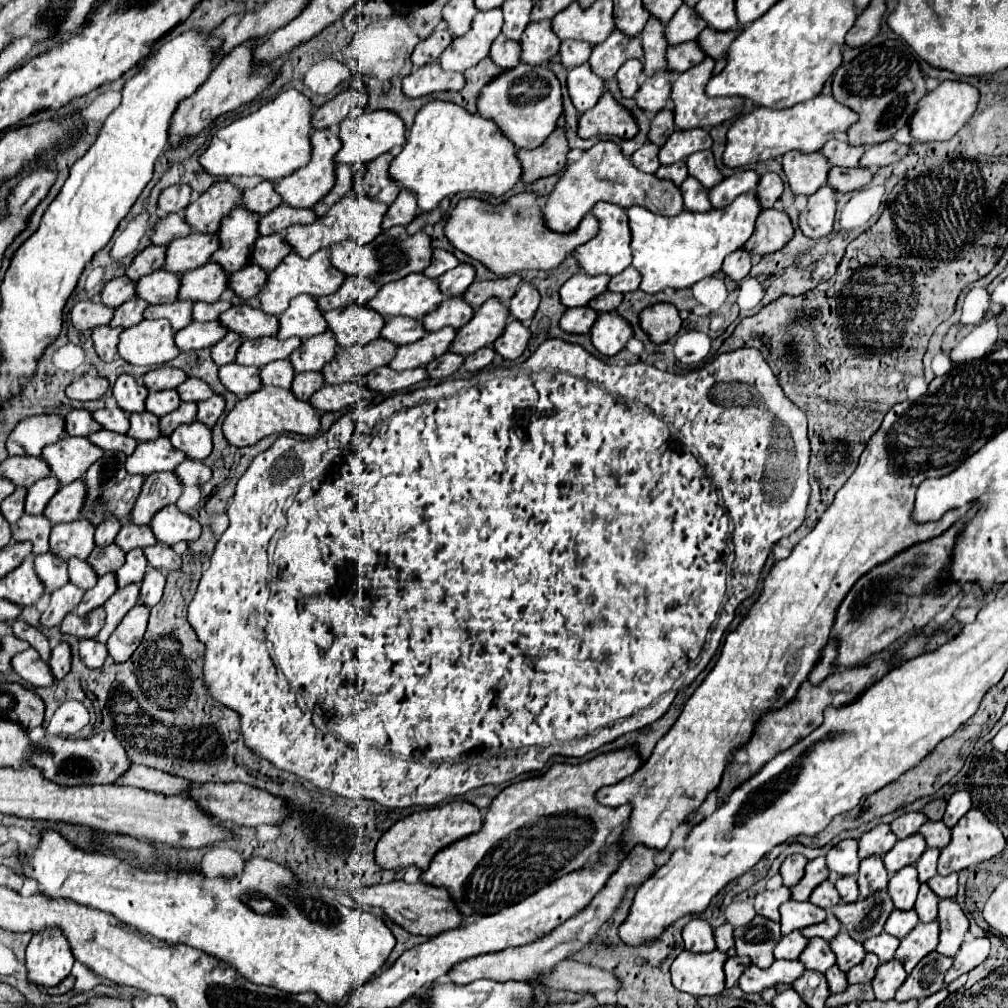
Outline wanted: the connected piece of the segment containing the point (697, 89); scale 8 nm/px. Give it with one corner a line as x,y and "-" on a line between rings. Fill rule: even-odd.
701,62
689,68
685,74
679,74
671,88
671,102
673,102
673,116
677,130
693,130
693,128
713,128
723,124
725,120
735,118
741,114
743,98
705,98
705,82
709,82
713,72
713,62

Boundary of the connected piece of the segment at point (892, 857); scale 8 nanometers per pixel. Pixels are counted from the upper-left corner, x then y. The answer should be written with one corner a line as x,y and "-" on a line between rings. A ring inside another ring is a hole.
913,834
913,838
905,838
905,842
897,842
889,850
889,854
885,854
883,858
885,870
893,876
897,870
915,864
923,852
925,852
925,840
919,834

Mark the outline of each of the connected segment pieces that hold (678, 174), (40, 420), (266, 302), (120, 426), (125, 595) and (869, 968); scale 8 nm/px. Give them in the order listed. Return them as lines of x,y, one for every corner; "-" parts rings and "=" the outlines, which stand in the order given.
677,162
677,164
671,164
671,166
661,166
661,168
655,172
655,176
661,178
661,180
669,180
669,182
673,182
675,186
679,186
679,184
687,178
685,162
=
41,414
21,420
7,438
9,456
39,456
47,444
53,444
63,434
65,422
55,414
=
317,250
313,256
305,258
297,258
297,254
289,254
283,258
283,262
267,276
267,282
263,286
263,290
259,292
259,300
261,300
261,310
267,314
281,314
287,306
289,300
299,296
299,294
309,294
313,298
319,296
329,296
333,294
341,282
345,280
345,276
337,270
333,270
333,266
329,266
329,254
327,250
=
103,408
103,410
97,410
93,414
95,422
101,424
103,430
109,430
109,432
117,432
117,434
125,434
129,430
129,418
123,410
109,410
109,408
=
129,586
127,590
117,590
107,602
105,602
105,626
101,628
101,632
95,636
97,642
107,642
107,638
111,636
111,632
117,628
117,624
123,620
123,616
137,604
139,600
139,586
=
867,954
861,964
853,966
853,968
847,972
847,982
849,982
849,984
865,984
865,982
871,982
877,966
879,966
877,958
873,958
871,954

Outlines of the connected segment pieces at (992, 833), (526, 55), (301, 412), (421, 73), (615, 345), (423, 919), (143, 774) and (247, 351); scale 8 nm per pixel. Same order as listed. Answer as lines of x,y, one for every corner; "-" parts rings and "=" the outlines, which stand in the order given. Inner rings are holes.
971,808
965,818
961,818
961,822
953,828
953,834
951,834
951,842
945,850
941,850
941,856
939,856
939,874
941,876
949,876
953,872
961,872
961,870
967,870
967,868
973,868
993,856
997,856
1005,846
1005,838
1001,834
1001,830
987,820
987,816
977,810
977,808
=
541,20
527,24
519,44
521,44
521,60
525,64
537,66
549,62
559,52
561,40
553,34
551,20
=
263,386
261,390
253,392
249,398
243,398
235,404
235,408
227,414
223,420
223,436
229,444
241,448
241,446
253,446
261,438
271,434
299,434
299,436
315,436
319,432
319,416
313,406
307,402
301,402
293,398
291,390
275,388
275,386
=
433,62
433,66
423,66
421,70
411,72
407,78
401,82
401,90
407,98
421,98
429,96
433,92
443,92
443,90
461,90
465,86
463,74
449,74
=
615,312
599,314
591,328
591,344
603,356
615,356
617,352
621,352
631,336
633,336
631,324
=
399,880
399,882
381,884
381,886
371,886
365,892
361,890
355,896
355,900
361,906
379,906
391,918
391,922
395,922
397,926
405,928
411,934
429,936
429,938
457,928
463,920
459,908
453,904
453,900
445,888
435,888
435,886
421,884
421,882
407,884
407,882
=
129,766
129,770
115,782
117,786
133,786
133,788
141,788
141,790
149,790
155,794
179,794
183,796
187,786
191,786
191,782
185,782
183,778
177,776
169,776
161,770
153,770
147,766
=
265,336
265,338
257,338
253,342
245,340
241,344
241,348
237,350
237,358
235,362
241,366
263,366
269,364
273,360
283,360
289,358
289,354
295,350
295,346
299,346
301,340
299,338
289,338
289,340
281,340
277,342
277,338
273,336

